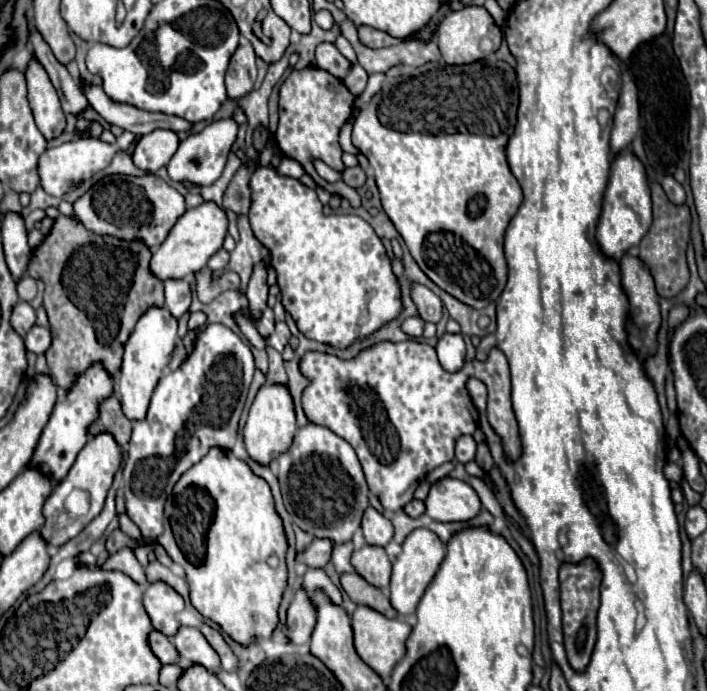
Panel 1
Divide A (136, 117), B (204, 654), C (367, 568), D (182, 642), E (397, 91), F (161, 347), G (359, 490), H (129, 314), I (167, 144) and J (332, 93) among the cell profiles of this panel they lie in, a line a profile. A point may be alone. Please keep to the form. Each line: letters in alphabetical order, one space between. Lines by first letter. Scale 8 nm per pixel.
A
B D
C
E
F
G
H
I
J

